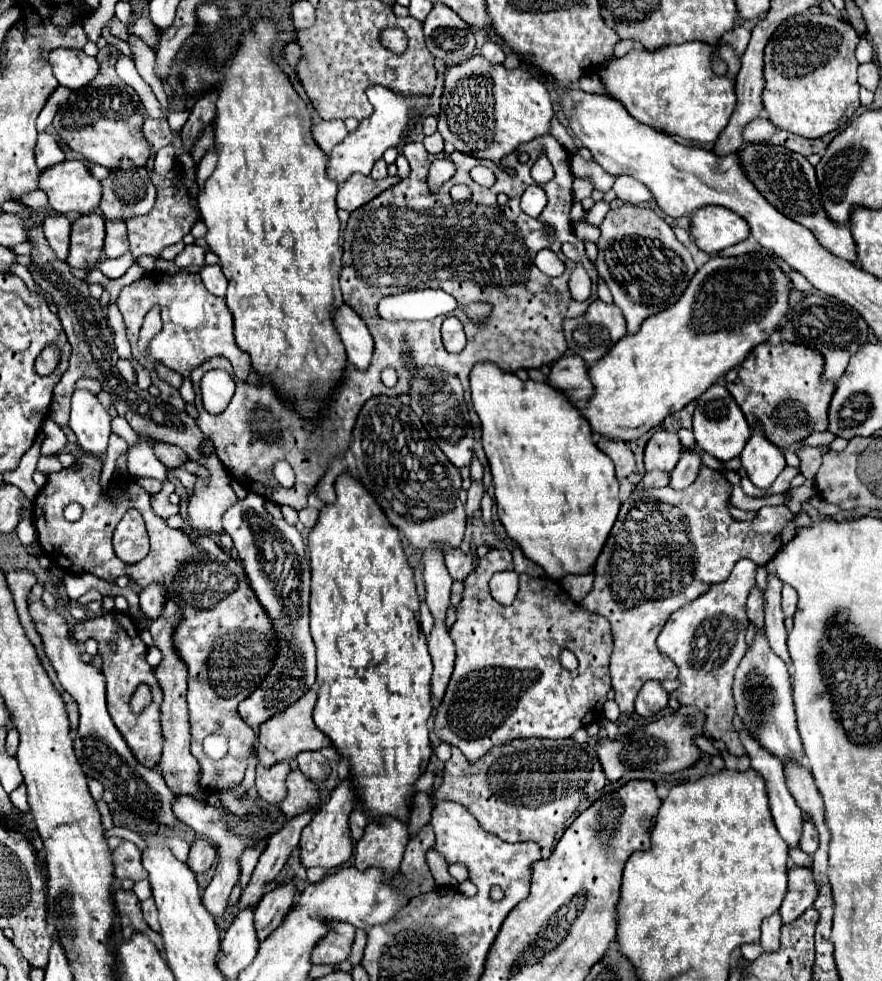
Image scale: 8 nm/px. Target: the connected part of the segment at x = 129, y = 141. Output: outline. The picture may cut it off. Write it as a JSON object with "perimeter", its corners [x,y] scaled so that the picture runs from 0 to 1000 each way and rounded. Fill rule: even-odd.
{"perimeter":[[[120,46],[118,50],[112,51],[109,59],[113,72],[109,81],[104,81],[100,89],[82,93],[77,107],[68,111],[68,117],[61,123],[66,138],[70,140],[70,144],[77,146],[79,152],[88,154],[102,166],[118,168],[122,172],[134,172],[138,160],[145,160],[154,170],[166,168],[170,160],[170,146],[161,136],[163,119],[159,111],[159,99],[147,87],[136,83],[136,78],[129,72],[134,56],[136,52],[127,46]],[[75,115],[77,127],[73,125]]]}

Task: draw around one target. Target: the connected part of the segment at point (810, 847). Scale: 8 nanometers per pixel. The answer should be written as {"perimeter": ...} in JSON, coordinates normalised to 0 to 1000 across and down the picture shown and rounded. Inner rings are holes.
{"perimeter":[[[912,837],[912,845],[909,845],[909,853],[907,853],[907,865],[914,867],[916,872],[923,872],[923,867],[927,865],[927,849],[921,837]]]}

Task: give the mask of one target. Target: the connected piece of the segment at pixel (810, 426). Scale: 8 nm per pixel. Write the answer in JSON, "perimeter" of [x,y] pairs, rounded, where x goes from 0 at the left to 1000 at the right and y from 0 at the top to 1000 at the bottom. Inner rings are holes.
{"perimeter":[[[887,348],[882,352],[864,350],[855,354],[839,372],[832,390],[825,390],[825,399],[839,413],[848,431],[864,431],[866,443],[882,456],[907,452],[921,439],[939,437],[939,415],[948,399],[948,390],[932,388],[934,364],[925,356],[907,350]]]}

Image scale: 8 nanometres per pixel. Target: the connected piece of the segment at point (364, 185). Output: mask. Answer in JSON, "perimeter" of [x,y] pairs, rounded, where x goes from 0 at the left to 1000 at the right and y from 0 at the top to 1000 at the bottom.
{"perimeter":[[[399,178],[395,185],[390,185],[383,191],[383,213],[390,213],[399,217],[401,213],[420,207],[424,201],[429,201],[433,195],[447,191],[454,185],[454,180],[438,180],[438,182],[422,182],[415,178]]]}

